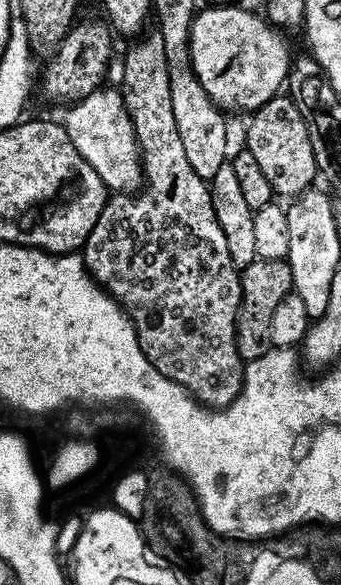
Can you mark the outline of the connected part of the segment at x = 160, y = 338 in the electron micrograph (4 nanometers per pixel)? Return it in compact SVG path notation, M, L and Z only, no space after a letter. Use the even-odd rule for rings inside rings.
M149 31L134 39L130 43L134 44L123 52L126 70L119 85L141 151L145 185L132 194L113 194L106 199L99 222L91 226L91 234L87 234L85 239L83 259L93 281L129 315L147 362L151 362L163 378L171 378L171 382L187 389L190 396L204 407L226 408L239 394L245 377L245 364L237 349L241 273L231 262L223 229L219 227L219 218L215 218L215 206L211 206L208 183L191 166L179 138L174 111L171 110L169 63L163 34Z

